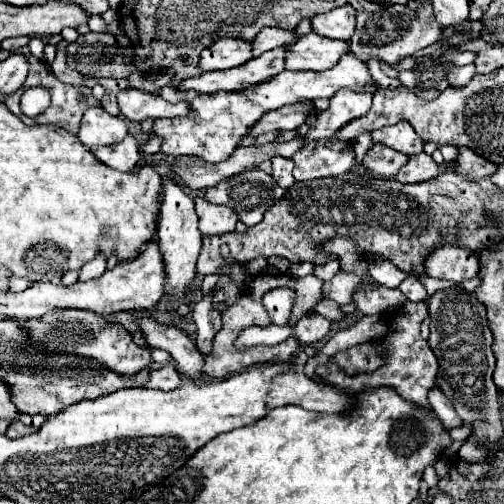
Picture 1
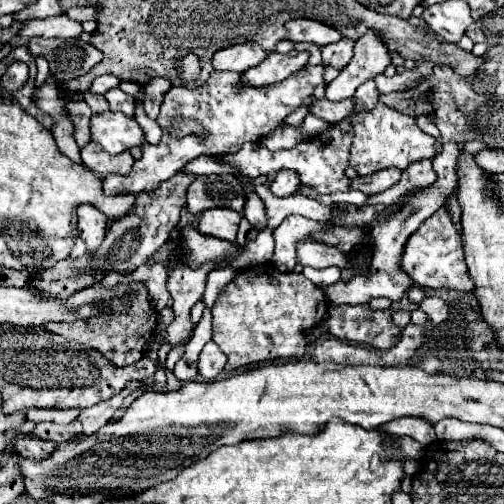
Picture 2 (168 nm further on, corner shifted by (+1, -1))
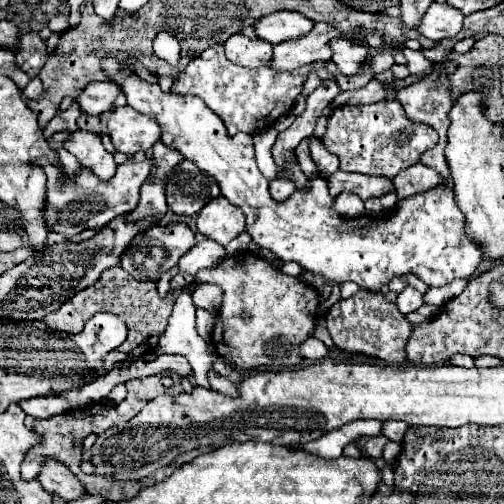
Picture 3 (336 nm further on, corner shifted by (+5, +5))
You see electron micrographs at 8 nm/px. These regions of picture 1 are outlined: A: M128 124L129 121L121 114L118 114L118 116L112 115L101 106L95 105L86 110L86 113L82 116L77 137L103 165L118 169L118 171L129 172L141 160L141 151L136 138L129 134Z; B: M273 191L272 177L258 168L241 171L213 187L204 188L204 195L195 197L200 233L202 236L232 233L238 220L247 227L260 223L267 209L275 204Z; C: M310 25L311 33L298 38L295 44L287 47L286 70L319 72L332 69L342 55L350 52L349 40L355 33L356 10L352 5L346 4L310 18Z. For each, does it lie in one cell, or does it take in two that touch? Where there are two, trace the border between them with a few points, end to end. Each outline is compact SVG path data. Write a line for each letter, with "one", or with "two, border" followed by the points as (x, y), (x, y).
A: two, border (129, 134), (115, 144), (94, 147), (91, 150)
B: two, border (202, 196), (210, 202), (224, 204), (231, 208), (239, 219)
C: two, border (312, 32), (328, 38), (348, 41)

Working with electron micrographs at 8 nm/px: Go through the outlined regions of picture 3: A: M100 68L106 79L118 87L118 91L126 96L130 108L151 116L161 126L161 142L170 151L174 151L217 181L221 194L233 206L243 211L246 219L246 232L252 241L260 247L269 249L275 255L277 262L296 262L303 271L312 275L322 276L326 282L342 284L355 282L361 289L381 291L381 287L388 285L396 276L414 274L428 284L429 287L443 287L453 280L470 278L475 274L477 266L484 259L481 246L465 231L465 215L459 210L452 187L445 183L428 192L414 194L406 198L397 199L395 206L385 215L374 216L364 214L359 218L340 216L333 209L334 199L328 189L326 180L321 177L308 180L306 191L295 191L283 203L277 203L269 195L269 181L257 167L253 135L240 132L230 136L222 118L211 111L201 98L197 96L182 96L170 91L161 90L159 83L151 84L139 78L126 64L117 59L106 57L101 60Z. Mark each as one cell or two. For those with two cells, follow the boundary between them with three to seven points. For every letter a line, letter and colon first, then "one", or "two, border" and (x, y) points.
A: one

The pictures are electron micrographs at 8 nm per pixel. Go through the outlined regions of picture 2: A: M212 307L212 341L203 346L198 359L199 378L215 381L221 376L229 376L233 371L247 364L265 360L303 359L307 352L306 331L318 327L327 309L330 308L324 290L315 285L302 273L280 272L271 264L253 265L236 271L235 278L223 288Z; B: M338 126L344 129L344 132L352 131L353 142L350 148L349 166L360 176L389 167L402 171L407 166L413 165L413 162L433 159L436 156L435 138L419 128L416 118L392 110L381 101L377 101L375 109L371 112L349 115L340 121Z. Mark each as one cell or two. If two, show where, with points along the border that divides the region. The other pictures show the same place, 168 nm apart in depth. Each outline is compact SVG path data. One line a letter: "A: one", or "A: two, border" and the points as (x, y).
A: two, border (211, 341), (226, 358), (223, 375)
B: one

